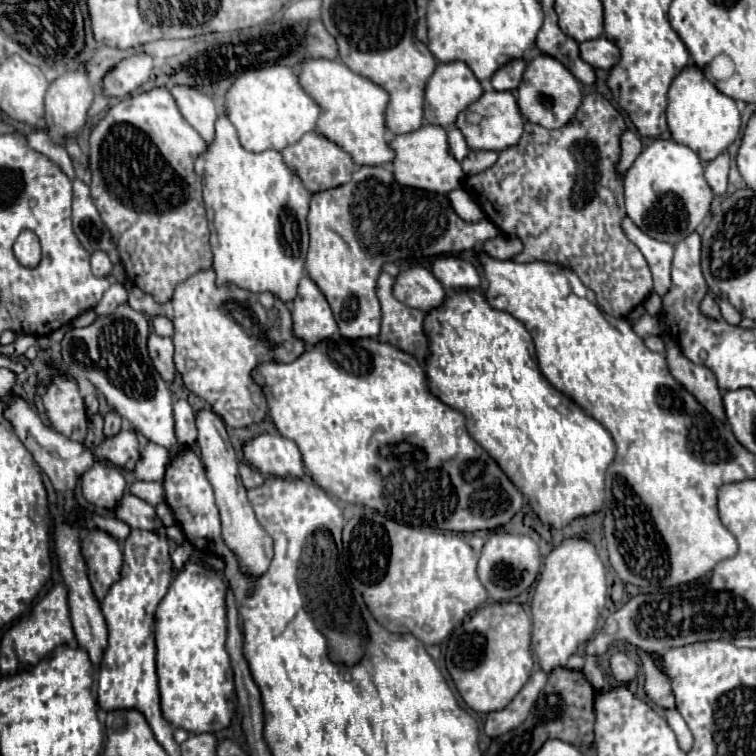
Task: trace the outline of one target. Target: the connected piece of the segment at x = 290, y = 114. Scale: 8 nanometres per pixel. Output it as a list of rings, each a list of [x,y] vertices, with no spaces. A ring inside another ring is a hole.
[[[268,66],[268,68],[262,68],[262,70],[246,72],[226,92],[224,110],[226,110],[226,116],[230,118],[230,122],[234,124],[234,128],[238,130],[238,138],[240,138],[242,146],[246,150],[250,150],[250,152],[282,150],[282,148],[298,142],[306,132],[314,130],[318,114],[320,114],[318,104],[302,90],[302,86],[298,84],[296,72],[292,68],[288,68],[288,66]]]

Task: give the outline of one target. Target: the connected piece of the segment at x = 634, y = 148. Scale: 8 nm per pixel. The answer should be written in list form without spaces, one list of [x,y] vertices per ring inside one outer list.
[[[624,130],[622,138],[620,138],[620,156],[618,156],[618,164],[616,164],[616,172],[620,176],[632,166],[632,162],[640,154],[640,150],[642,150],[642,144],[640,144],[638,136],[630,130]]]

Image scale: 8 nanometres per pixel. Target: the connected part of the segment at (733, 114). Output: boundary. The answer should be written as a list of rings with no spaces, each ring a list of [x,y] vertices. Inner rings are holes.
[[[698,66],[684,68],[672,82],[668,90],[668,128],[676,142],[692,148],[702,162],[714,160],[718,154],[726,152],[740,132],[740,112],[732,98],[724,96],[710,84]]]

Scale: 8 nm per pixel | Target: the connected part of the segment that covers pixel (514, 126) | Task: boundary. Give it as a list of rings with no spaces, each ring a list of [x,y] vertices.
[[[484,92],[474,104],[470,104],[466,110],[462,110],[456,118],[456,128],[464,134],[466,144],[470,150],[494,150],[500,152],[504,148],[510,148],[518,144],[522,136],[524,118],[520,116],[516,98],[512,92]]]

